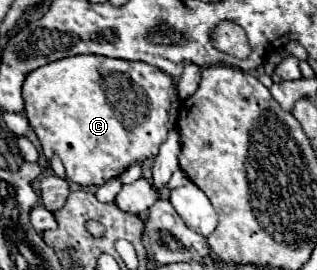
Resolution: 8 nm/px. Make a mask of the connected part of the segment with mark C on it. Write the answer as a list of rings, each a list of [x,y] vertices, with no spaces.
[[[69,56],[57,62],[45,64],[33,70],[27,80],[23,82],[23,100],[25,100],[25,114],[31,122],[33,132],[37,134],[43,156],[51,162],[57,154],[67,170],[67,180],[79,186],[101,186],[109,178],[119,176],[129,164],[137,160],[147,160],[157,154],[161,142],[165,142],[169,128],[169,104],[177,96],[175,80],[145,62],[133,60],[119,60],[107,56]]]

